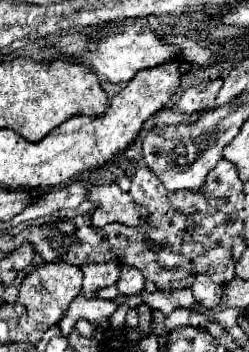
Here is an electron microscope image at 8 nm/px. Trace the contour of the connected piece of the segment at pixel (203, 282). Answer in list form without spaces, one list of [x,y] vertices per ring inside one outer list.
[[[198,275],[192,285],[192,295],[200,305],[216,307],[222,299],[222,285],[210,281],[208,275]]]

